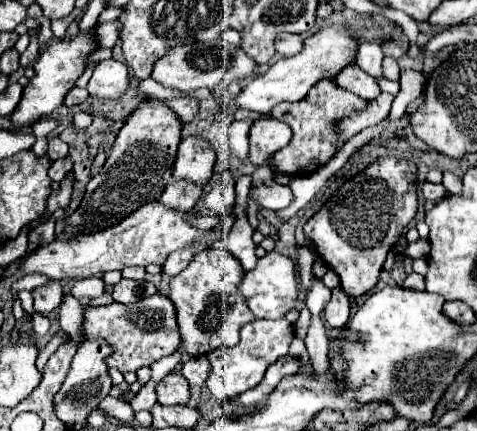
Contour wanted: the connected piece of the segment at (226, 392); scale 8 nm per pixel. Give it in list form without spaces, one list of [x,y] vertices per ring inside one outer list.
[[[256,318],[254,322],[246,322],[240,330],[240,342],[234,348],[218,348],[208,354],[212,372],[206,380],[206,384],[210,388],[212,398],[226,400],[226,398],[234,398],[234,396],[254,388],[262,380],[266,368],[272,362],[276,362],[280,356],[288,354],[292,334],[294,334],[294,328],[288,324],[286,318],[280,318],[280,320]]]

